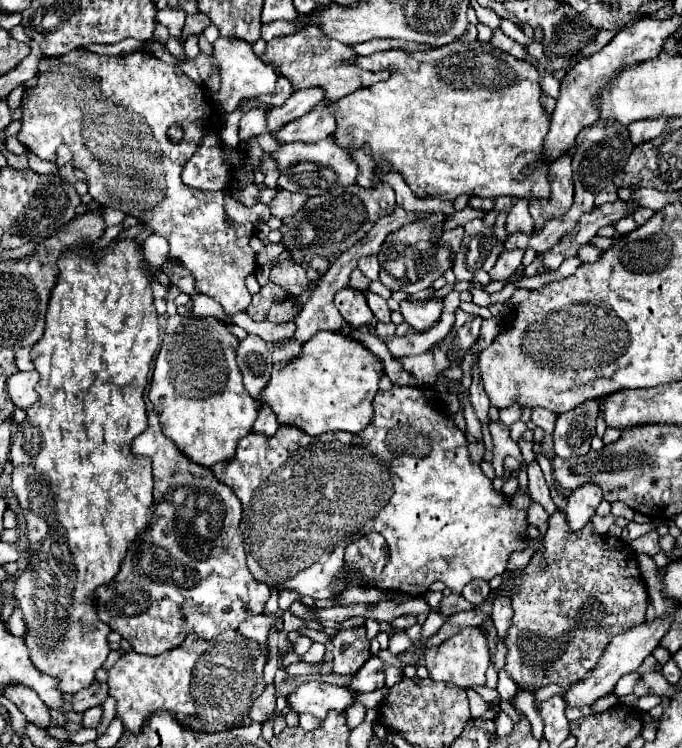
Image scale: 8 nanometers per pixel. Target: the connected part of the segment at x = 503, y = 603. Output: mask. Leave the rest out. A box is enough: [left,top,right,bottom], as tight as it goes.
[491,596,511,640]

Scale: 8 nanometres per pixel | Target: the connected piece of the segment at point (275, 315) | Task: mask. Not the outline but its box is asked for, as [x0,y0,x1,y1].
[267,298,297,322]

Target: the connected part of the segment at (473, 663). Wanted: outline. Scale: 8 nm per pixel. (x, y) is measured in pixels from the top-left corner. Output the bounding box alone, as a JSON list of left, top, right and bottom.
[425,628,489,688]

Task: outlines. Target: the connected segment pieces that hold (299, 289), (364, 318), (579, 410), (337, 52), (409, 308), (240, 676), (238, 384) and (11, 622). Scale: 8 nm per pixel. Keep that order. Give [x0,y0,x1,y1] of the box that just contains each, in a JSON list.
[[269,260,311,296],[335,288,373,328],[553,400,599,458],[259,24,389,102],[401,300,443,330],[109,630,267,732],[149,314,257,468],[3,606,27,638]]

